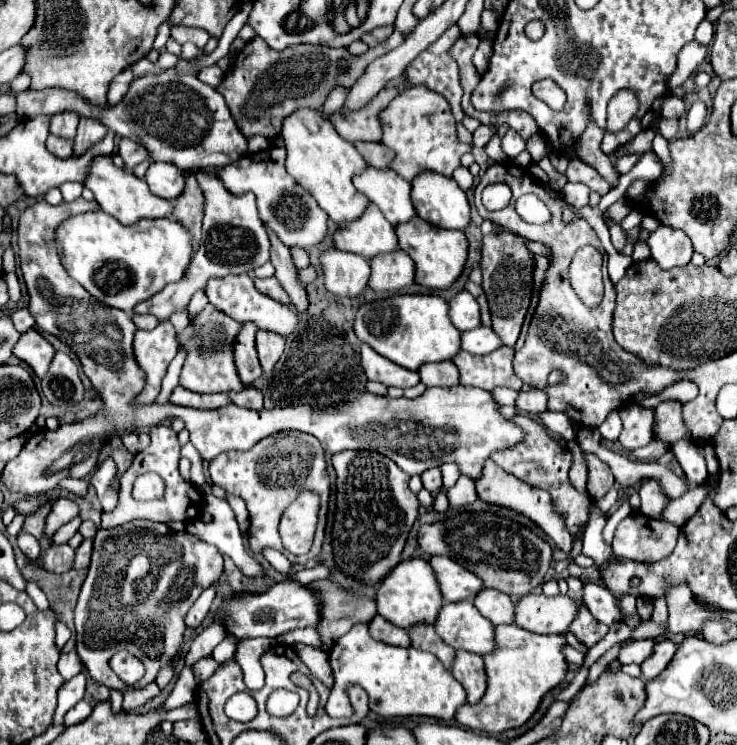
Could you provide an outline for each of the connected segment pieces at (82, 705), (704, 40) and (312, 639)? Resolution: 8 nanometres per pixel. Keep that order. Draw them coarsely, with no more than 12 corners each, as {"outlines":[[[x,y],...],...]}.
{"outlines":[[[85,700],[65,714],[65,724],[85,720],[91,714],[91,706]],[[699,24],[693,40],[701,46],[713,40],[713,24]],[[313,628],[291,630],[281,634],[277,642],[293,646],[301,642],[323,648],[321,636]]]}

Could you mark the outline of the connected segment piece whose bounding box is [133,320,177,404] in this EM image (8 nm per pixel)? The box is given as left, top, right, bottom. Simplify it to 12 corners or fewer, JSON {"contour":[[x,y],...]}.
{"contour":[[173,324],[137,330],[133,350],[147,376],[137,404],[153,402],[177,354]]}

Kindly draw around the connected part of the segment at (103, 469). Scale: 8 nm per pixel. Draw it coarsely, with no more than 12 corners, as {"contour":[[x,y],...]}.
{"contour":[[111,458],[103,460],[91,476],[105,512],[111,512],[119,502],[119,490],[111,488],[117,476],[117,466]]}

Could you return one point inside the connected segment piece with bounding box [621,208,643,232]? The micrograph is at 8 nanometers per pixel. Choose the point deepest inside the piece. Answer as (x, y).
(634, 219)

